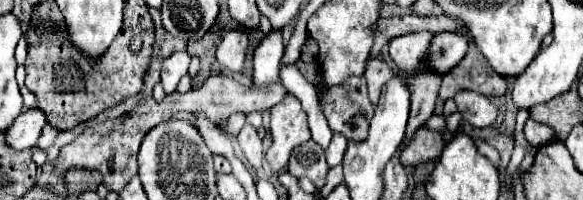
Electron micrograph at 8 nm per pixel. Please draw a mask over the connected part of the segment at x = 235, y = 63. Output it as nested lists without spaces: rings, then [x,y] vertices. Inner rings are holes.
[[[227,31],[223,35],[223,41],[215,53],[219,65],[231,73],[237,73],[243,69],[245,63],[245,55],[247,55],[247,47],[249,47],[249,39],[243,31]]]

